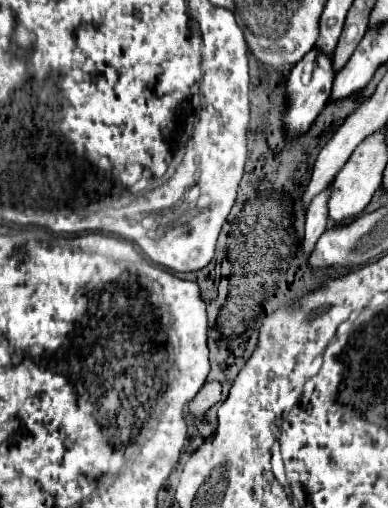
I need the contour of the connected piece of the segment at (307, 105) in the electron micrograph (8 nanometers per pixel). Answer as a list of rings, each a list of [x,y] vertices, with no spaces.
[[[316,47],[294,65],[288,77],[288,111],[284,115],[284,129],[290,137],[298,137],[298,133],[306,133],[306,129],[310,129],[312,121],[318,117],[326,101],[330,99],[334,77],[336,71],[334,71],[332,55],[320,53],[320,49]]]

